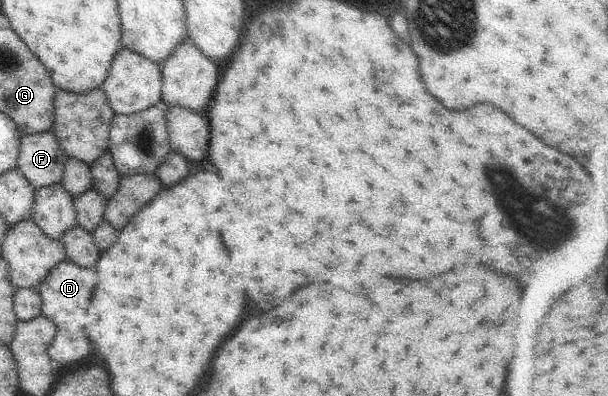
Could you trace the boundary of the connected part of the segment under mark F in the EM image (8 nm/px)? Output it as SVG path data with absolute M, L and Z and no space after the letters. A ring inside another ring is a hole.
M52 129L21 137L16 168L22 171L35 191L61 183L67 161L68 155Z

